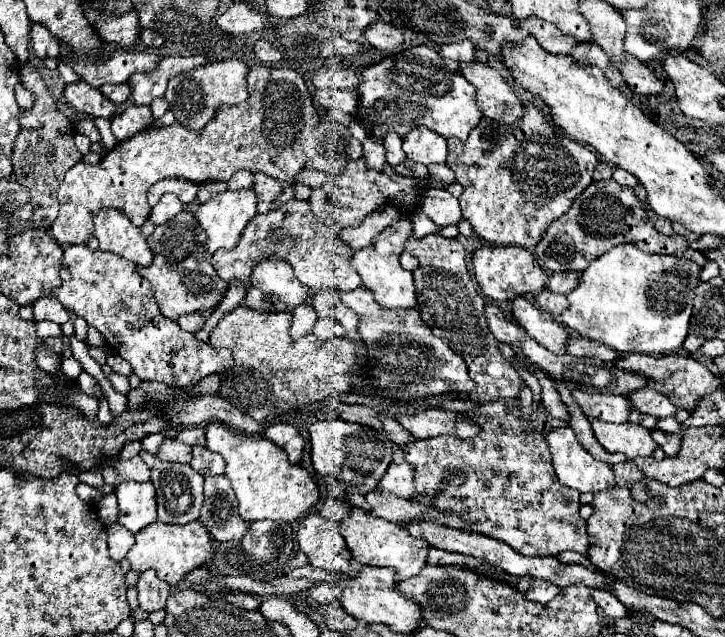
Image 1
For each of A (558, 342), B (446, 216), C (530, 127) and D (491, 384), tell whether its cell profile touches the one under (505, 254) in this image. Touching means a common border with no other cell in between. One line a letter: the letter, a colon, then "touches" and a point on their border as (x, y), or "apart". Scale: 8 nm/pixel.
A: touches (518, 296)
B: apart
C: touches (509, 245)
D: touches (482, 292)

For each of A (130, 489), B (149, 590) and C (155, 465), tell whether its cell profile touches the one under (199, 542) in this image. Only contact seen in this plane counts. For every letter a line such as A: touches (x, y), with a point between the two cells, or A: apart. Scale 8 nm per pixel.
A: touches (145, 526)
B: touches (157, 575)
C: touches (176, 524)

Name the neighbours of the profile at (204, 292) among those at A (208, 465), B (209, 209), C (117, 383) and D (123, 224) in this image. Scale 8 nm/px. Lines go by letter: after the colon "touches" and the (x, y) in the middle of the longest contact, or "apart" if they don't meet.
A: apart
B: touches (204, 234)
C: apart
D: touches (151, 252)

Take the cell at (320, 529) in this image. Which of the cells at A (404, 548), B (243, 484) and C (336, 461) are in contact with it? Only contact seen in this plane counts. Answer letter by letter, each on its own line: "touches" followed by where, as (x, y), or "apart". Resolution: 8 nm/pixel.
A: touches (349, 552)
B: touches (305, 513)
C: apart

